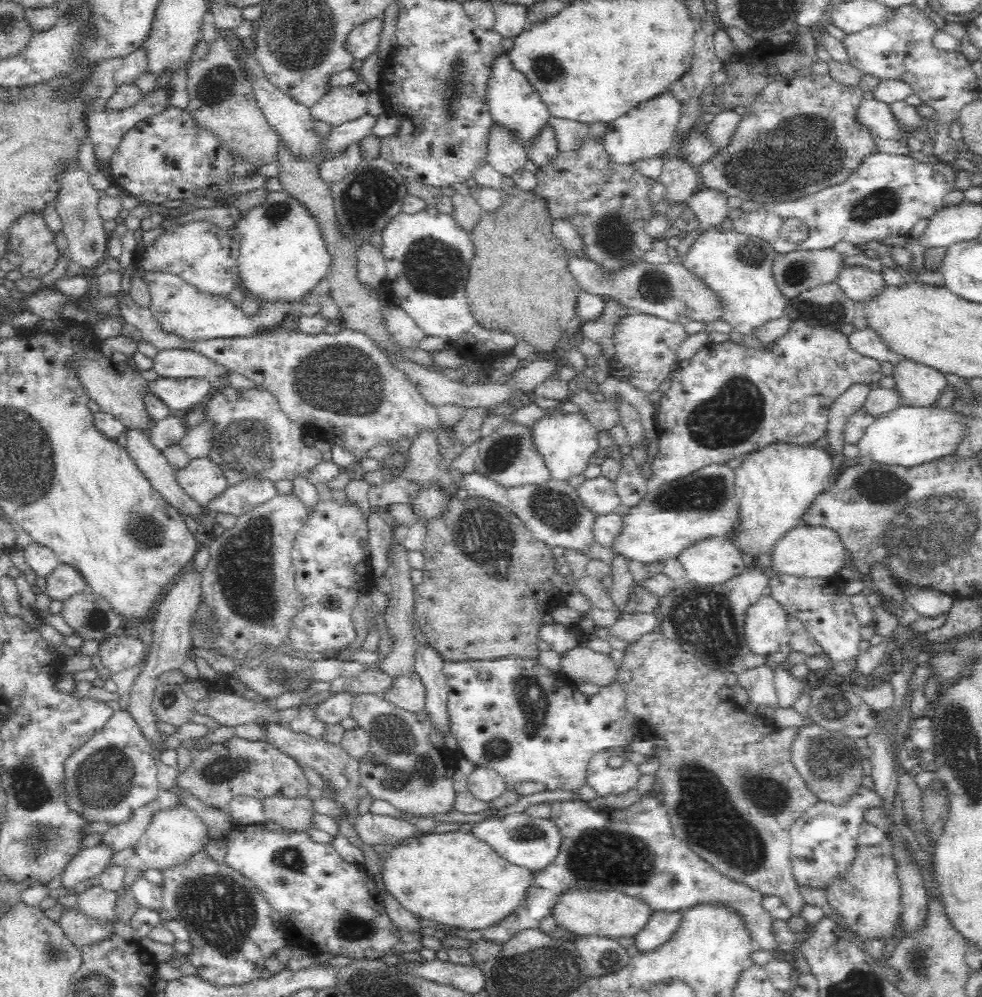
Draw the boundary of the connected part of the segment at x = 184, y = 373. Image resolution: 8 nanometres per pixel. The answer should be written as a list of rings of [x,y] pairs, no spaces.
[[[177,348],[158,351],[158,354],[154,356],[153,364],[153,369],[160,377],[206,377],[212,381],[215,392],[219,392],[220,388],[224,388],[226,384],[230,386],[228,369],[218,366],[216,363],[208,361],[208,358],[198,353],[192,353],[192,351]]]

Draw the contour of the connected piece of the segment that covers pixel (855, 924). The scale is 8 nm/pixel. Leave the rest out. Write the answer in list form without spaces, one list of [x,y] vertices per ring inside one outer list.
[[[886,838],[880,846],[864,848],[858,846],[856,860],[846,880],[838,880],[826,890],[826,897],[834,909],[848,921],[850,930],[862,942],[880,940],[889,942],[898,932],[899,884],[895,875],[895,864],[891,857],[891,843]]]

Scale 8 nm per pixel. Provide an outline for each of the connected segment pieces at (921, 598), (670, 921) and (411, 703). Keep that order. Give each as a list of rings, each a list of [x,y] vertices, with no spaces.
[[[900,587],[904,593],[906,606],[912,606],[923,618],[937,618],[947,614],[951,599],[940,592],[930,590],[908,591],[906,587]]]
[[[682,910],[655,911],[644,928],[634,936],[638,952],[651,951],[670,940],[680,928],[680,922],[682,922]]]
[[[416,671],[397,674],[382,696],[383,700],[408,711],[425,711],[427,706],[427,686]]]

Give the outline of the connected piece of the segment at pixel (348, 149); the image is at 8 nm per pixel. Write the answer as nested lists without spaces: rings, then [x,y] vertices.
[[[352,142],[331,159],[322,162],[319,166],[319,174],[326,183],[336,182],[350,174],[362,161],[364,154],[360,142]]]

